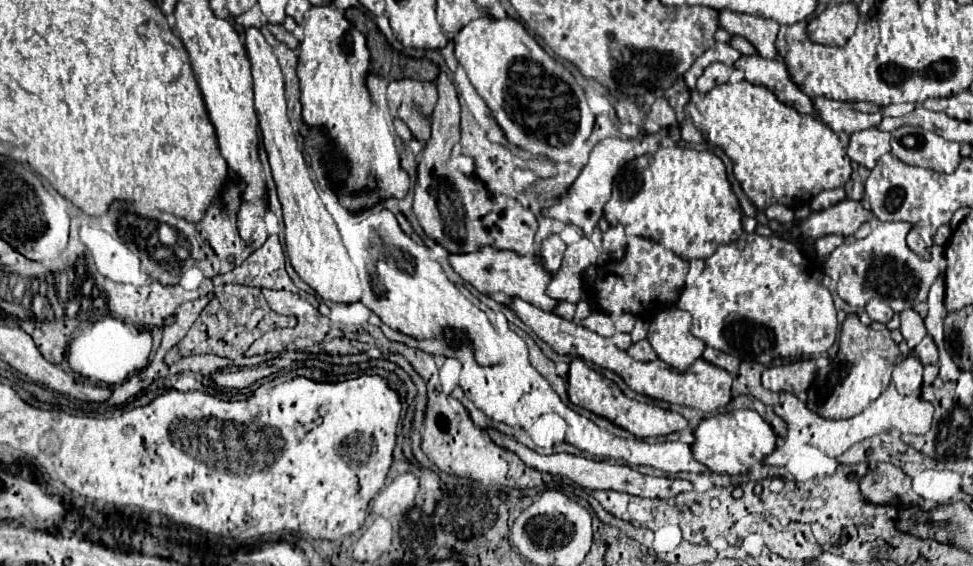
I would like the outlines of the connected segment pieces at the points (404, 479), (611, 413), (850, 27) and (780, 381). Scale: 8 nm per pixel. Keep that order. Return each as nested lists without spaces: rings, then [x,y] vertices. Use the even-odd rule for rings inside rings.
[[[407,472],[407,474],[397,476],[373,500],[373,514],[391,518],[391,516],[407,510],[413,504],[417,490],[419,490],[419,480],[413,474]]]
[[[573,360],[571,362],[571,368],[569,368],[569,374],[567,374],[567,394],[569,394],[569,400],[575,404],[575,406],[581,406],[597,416],[603,416],[607,418],[609,422],[629,430],[631,434],[635,434],[637,438],[655,438],[655,436],[665,436],[665,434],[671,434],[671,432],[681,432],[687,428],[687,420],[677,414],[677,412],[671,412],[671,410],[663,410],[659,408],[657,404],[647,404],[647,402],[639,402],[639,400],[629,400],[627,396],[621,396],[621,398],[615,398],[613,396],[613,388],[611,388],[611,382],[595,372],[593,368],[589,368],[583,360]]]
[[[853,2],[843,4],[829,4],[823,10],[819,10],[819,16],[813,16],[807,26],[807,34],[817,44],[829,44],[829,46],[843,46],[855,32],[859,20],[859,10]]]
[[[795,360],[789,364],[773,366],[763,372],[763,386],[773,392],[805,392],[815,378],[815,362],[813,360]]]

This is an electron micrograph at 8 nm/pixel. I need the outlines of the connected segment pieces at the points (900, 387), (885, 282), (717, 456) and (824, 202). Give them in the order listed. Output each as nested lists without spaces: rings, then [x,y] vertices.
[[[907,356],[893,370],[893,386],[899,394],[913,394],[921,388],[923,366],[915,356]]]
[[[877,222],[873,232],[867,238],[845,242],[835,248],[823,262],[823,272],[831,276],[835,282],[837,294],[853,308],[865,308],[871,298],[885,300],[895,314],[905,308],[915,308],[927,302],[927,292],[931,284],[945,272],[947,260],[943,248],[931,248],[931,260],[923,260],[921,256],[913,254],[907,244],[905,236],[911,230],[907,222]]]
[[[733,410],[703,418],[695,430],[691,452],[697,462],[715,474],[745,474],[755,462],[763,462],[775,450],[775,440],[773,428],[755,410]]]
[[[833,188],[833,190],[823,190],[819,196],[813,198],[811,202],[811,208],[813,210],[823,210],[823,208],[829,208],[837,202],[841,202],[845,198],[845,190],[843,188]]]

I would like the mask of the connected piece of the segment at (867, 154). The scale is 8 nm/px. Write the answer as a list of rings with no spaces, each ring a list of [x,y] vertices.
[[[877,128],[855,132],[855,134],[851,134],[847,154],[859,166],[865,166],[871,170],[877,164],[877,160],[891,150],[889,138],[891,138],[889,132],[881,132]]]

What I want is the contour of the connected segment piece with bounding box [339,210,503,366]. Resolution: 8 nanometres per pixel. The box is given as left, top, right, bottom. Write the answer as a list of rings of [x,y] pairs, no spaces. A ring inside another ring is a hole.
[[[389,210],[347,214],[339,222],[339,232],[353,264],[359,270],[363,284],[361,302],[377,314],[383,324],[417,340],[439,338],[445,330],[453,328],[469,338],[477,364],[491,366],[503,362],[499,334],[487,314],[469,302],[451,280],[447,280],[445,270],[437,260],[433,260],[431,250],[423,246],[423,242],[407,236]],[[341,226],[345,226],[343,232]]]

